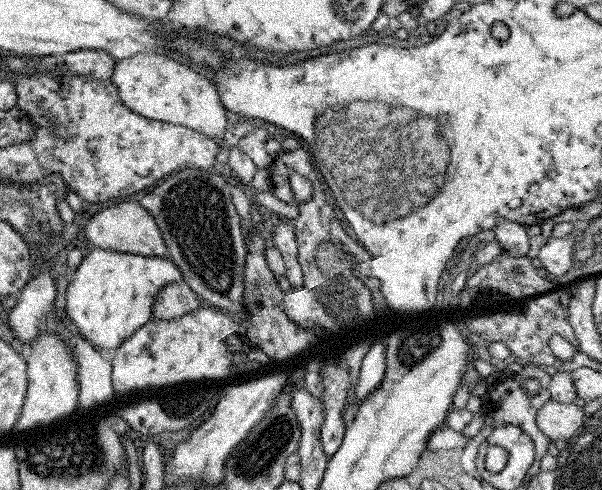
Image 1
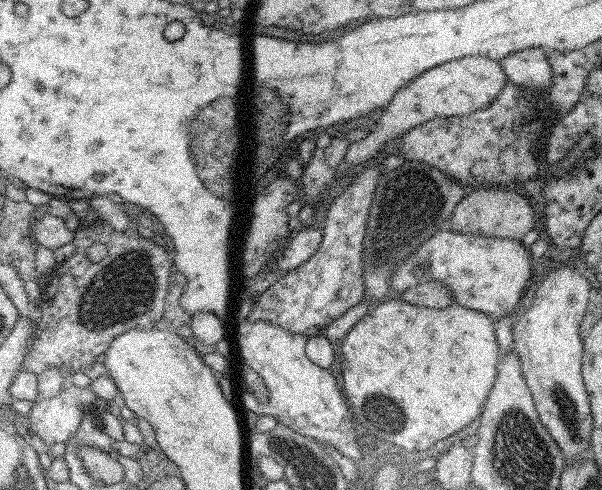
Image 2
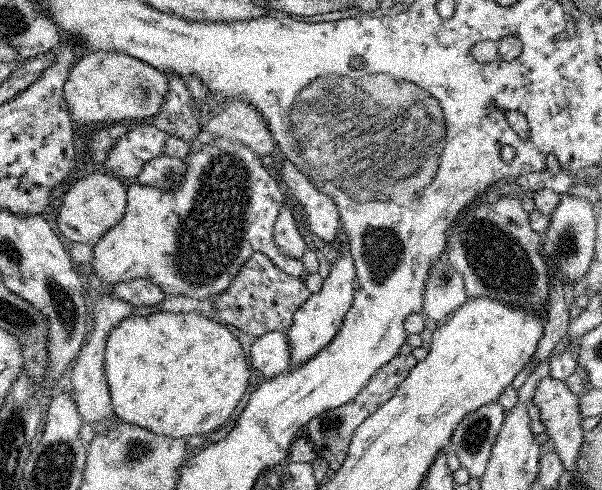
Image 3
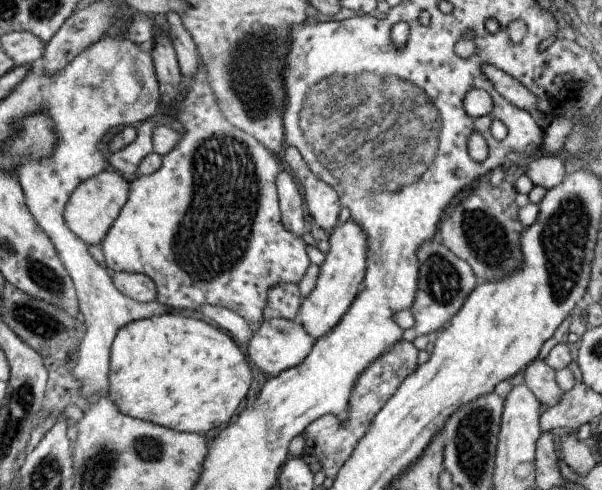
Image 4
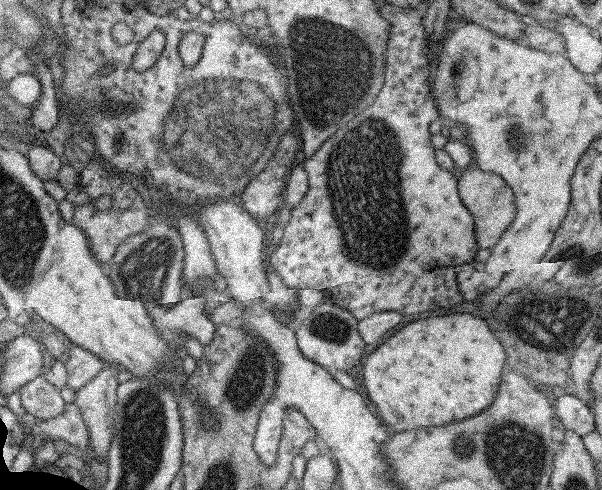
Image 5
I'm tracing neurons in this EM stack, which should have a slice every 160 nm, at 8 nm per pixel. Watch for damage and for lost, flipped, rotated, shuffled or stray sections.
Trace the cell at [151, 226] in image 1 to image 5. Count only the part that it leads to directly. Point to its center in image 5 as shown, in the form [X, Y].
[488, 198]

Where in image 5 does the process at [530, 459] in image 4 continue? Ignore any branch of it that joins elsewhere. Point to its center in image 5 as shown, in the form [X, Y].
[96, 401]

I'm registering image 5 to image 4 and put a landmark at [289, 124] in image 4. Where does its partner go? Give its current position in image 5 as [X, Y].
[299, 126]

